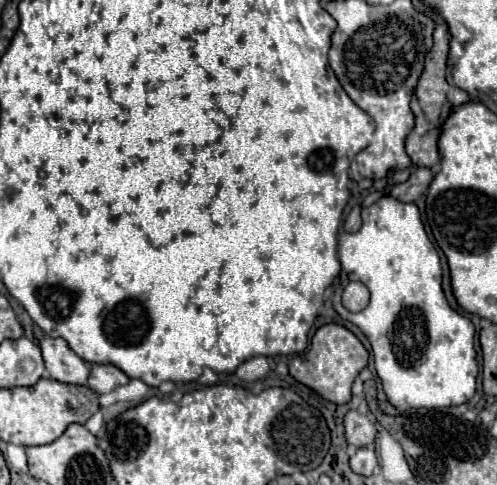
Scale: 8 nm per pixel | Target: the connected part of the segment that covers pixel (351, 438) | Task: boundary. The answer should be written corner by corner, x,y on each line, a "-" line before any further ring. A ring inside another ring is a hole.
351,410
351,412
345,414
343,424
345,424
345,440
347,440
347,444
351,444
355,448
363,448
363,446
373,444
377,428
373,426
373,422
367,416
361,416
359,412

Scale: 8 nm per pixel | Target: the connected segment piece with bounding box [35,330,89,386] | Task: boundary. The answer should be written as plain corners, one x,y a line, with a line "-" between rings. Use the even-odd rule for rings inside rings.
35,330
35,336
41,340
41,352
45,360
45,368
53,380
65,384
87,384
89,378
89,364
83,362
63,338
49,338

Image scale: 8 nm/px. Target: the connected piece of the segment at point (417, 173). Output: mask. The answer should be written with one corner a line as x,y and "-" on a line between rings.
415,168
415,170
411,170
411,176
405,182
393,186
391,196
395,196
397,200
403,200
403,202
415,202
429,188
431,180
433,180
431,170

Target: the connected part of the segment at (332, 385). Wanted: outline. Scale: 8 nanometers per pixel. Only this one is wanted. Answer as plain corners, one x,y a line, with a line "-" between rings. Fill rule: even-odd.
325,324
315,332
309,350
301,356
291,358
289,374
297,382
317,392
321,398
333,404
347,404
351,400
351,384
357,378
357,374
367,366
367,360
369,354
353,332
339,324

